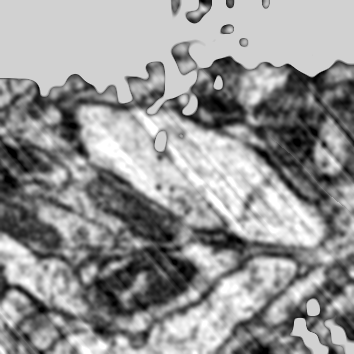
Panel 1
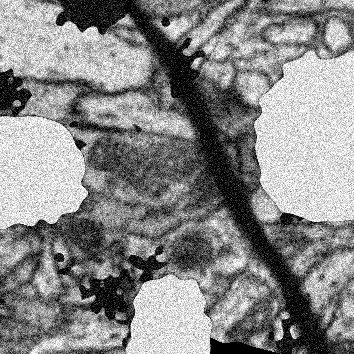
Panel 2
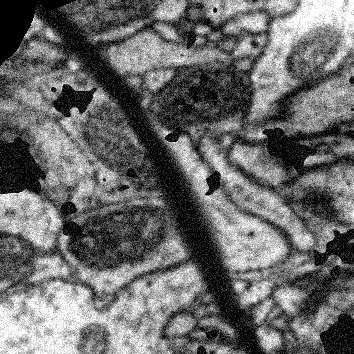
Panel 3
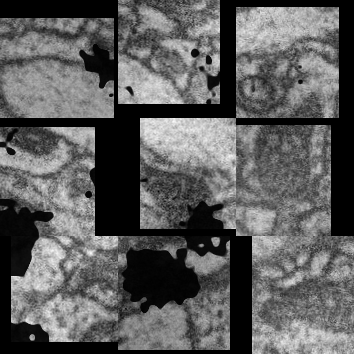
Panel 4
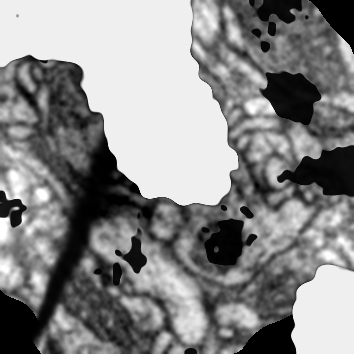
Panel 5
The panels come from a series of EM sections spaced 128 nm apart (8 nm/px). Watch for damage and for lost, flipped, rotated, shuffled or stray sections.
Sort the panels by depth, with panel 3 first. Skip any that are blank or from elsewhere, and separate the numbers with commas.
3, 1, 4, 5, 2

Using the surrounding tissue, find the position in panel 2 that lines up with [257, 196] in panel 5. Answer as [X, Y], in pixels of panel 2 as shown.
[248, 86]

